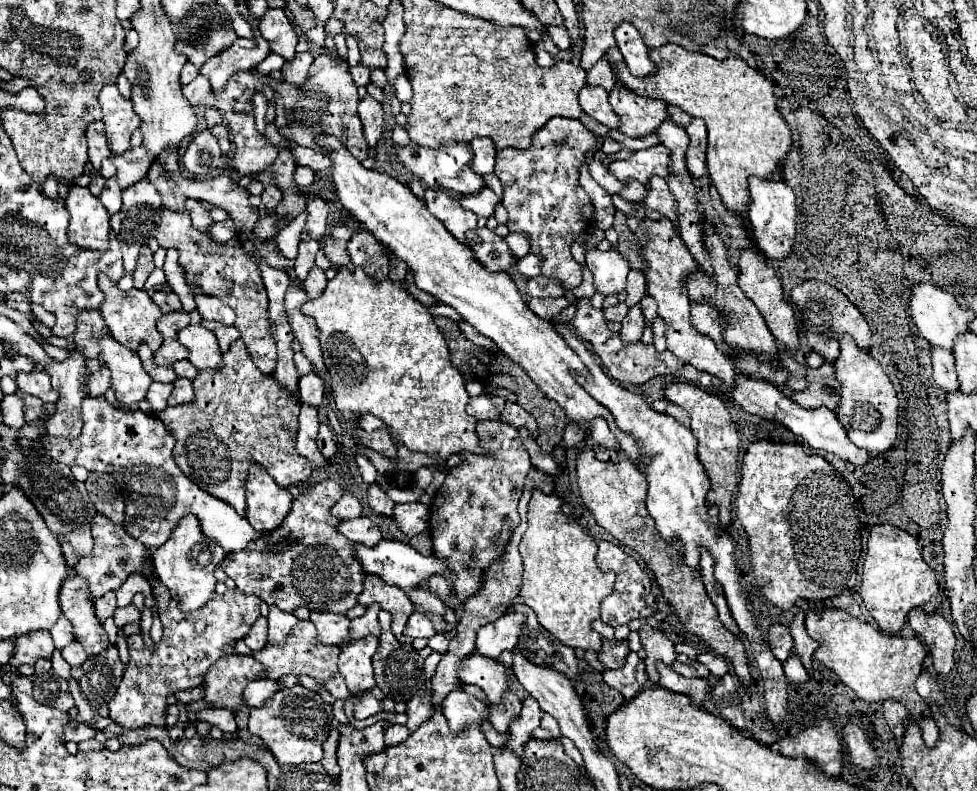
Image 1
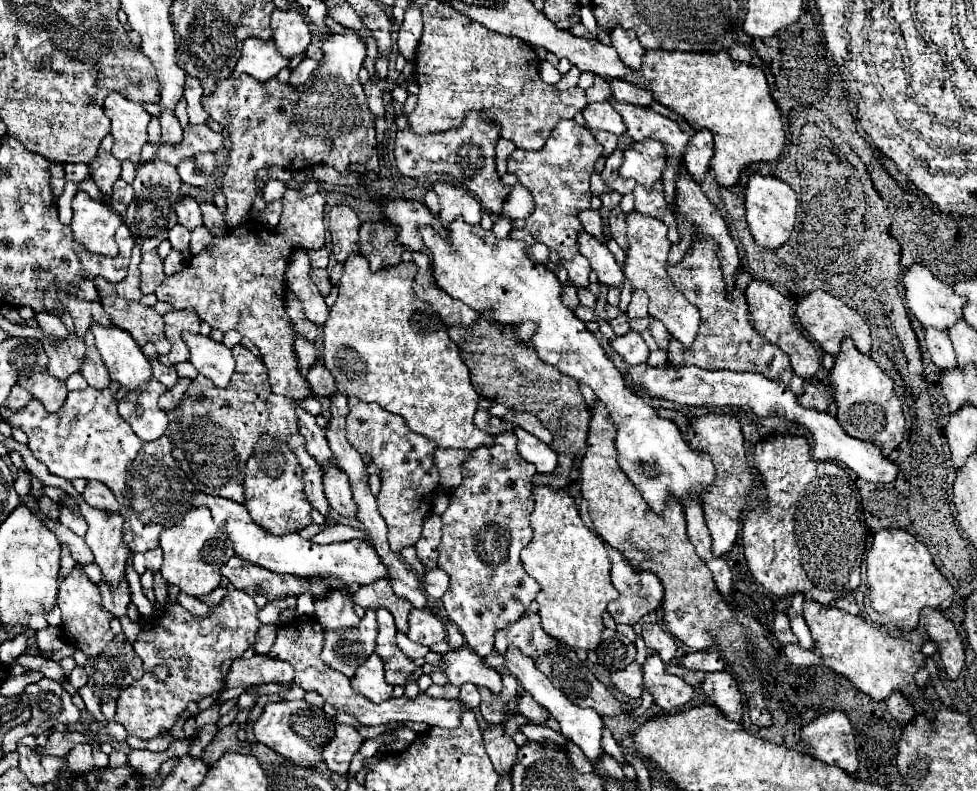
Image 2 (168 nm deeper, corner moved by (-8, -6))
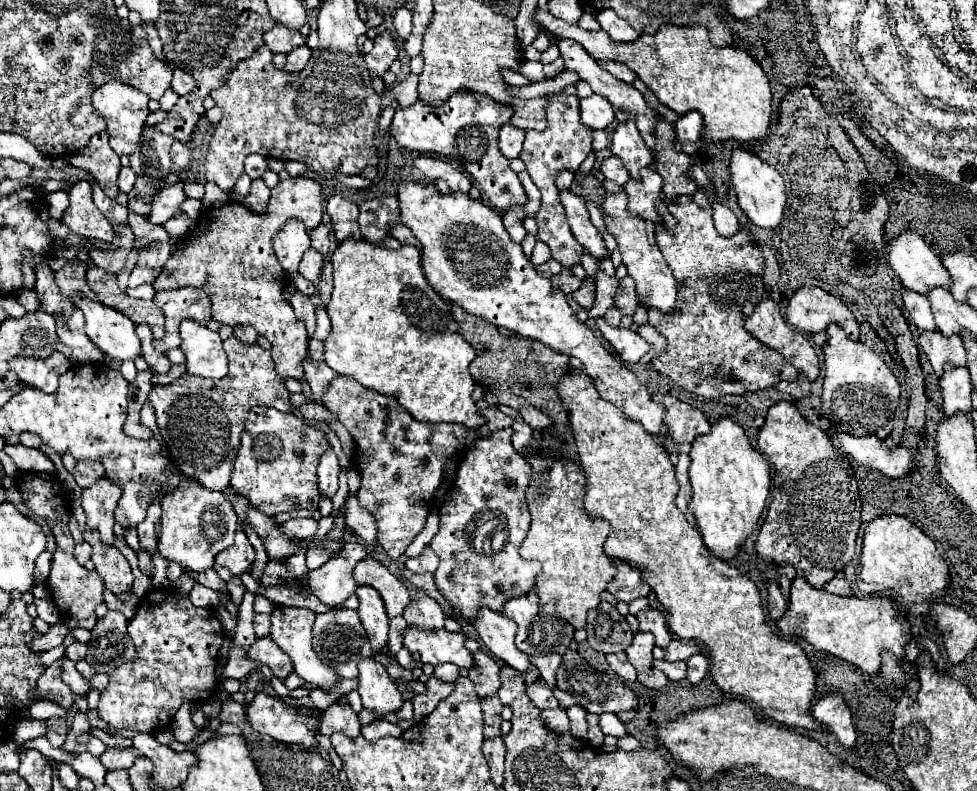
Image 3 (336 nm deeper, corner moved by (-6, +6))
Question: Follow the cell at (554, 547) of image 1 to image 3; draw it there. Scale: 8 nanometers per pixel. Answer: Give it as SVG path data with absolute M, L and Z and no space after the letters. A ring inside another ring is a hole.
M530 452L528 462L532 466L532 478L526 498L532 524L520 546L520 556L542 564L542 572L536 578L540 602L554 600L558 616L580 630L586 628L588 612L600 604L600 594L616 572L602 548L610 534L610 524L606 520L588 520L582 502L586 480L578 464L538 452Z

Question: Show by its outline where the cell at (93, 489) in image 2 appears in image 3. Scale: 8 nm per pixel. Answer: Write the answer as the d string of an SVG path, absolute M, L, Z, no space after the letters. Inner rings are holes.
M80 460L76 464L76 470L72 472L72 476L76 478L80 488L90 488L96 480L104 478L104 468L100 462L92 462L92 460Z

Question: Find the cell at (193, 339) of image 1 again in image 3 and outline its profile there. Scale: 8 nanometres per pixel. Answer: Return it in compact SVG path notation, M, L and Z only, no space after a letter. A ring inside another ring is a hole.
M192 320L180 324L182 352L186 354L186 370L202 378L224 378L228 372L226 352L218 332L208 330Z

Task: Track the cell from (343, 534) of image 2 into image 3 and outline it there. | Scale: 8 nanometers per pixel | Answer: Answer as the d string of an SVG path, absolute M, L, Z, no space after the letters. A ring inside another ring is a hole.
M294 518L294 520L286 522L286 524L282 524L280 528L290 538L306 540L306 538L314 536L314 532L318 530L318 520L314 520L314 518Z

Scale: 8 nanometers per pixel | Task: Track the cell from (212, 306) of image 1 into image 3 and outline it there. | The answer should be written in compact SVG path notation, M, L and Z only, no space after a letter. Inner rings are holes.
M234 326L234 336L238 340L244 340L246 344L254 344L256 338L258 338L258 334L252 326Z

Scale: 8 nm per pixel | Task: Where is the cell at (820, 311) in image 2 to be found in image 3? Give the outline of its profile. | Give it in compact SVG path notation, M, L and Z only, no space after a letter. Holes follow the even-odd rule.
M800 288L790 300L786 308L786 320L804 332L824 332L828 324L836 322L844 328L850 340L858 340L860 326L850 312L846 302L840 302L838 296L828 294L822 288Z

